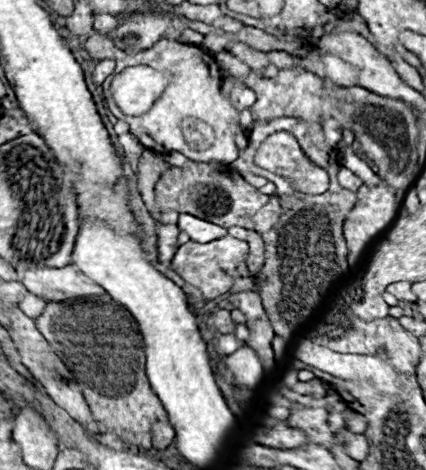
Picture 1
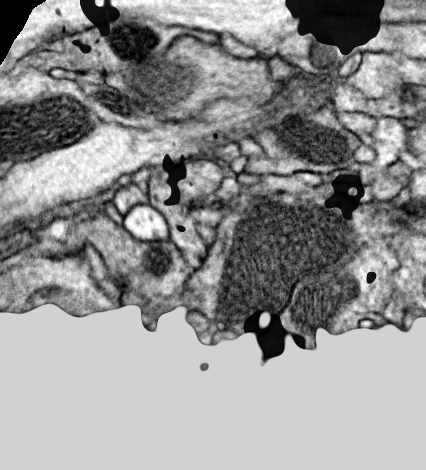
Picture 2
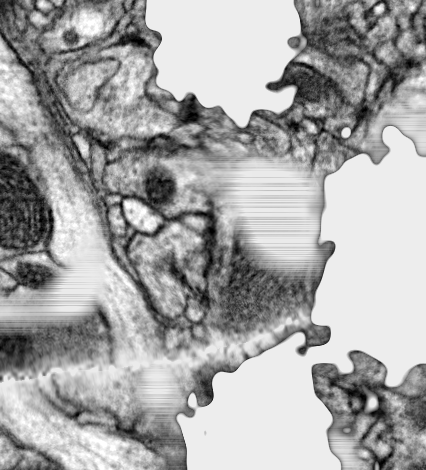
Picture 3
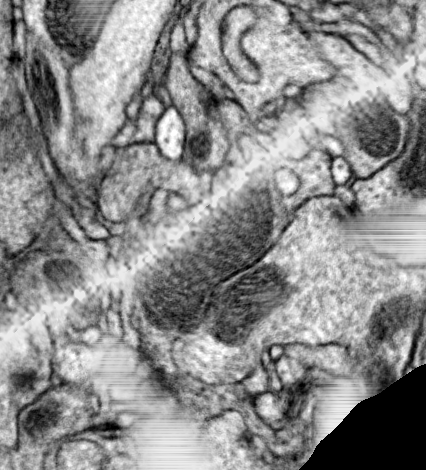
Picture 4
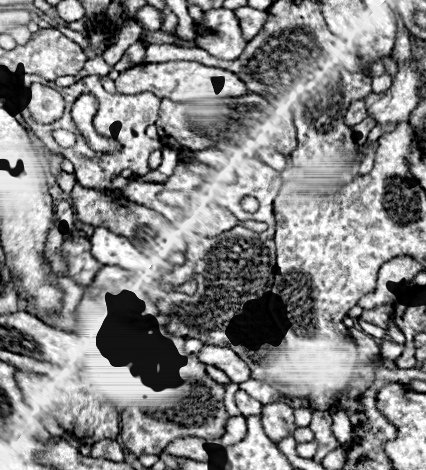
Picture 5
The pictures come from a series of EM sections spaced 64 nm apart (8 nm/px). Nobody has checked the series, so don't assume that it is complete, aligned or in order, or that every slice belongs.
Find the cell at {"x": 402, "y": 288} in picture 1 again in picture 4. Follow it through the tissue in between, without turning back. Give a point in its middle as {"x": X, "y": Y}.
{"x": 292, "y": 373}

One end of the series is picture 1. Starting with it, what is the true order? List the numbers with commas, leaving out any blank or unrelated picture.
1, 3, 2, 4, 5

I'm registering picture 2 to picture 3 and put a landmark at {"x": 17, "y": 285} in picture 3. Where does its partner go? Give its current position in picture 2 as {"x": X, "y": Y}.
{"x": 105, "y": 81}

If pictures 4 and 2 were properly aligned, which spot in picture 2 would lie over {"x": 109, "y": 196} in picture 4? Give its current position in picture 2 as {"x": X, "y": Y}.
{"x": 195, "y": 167}

